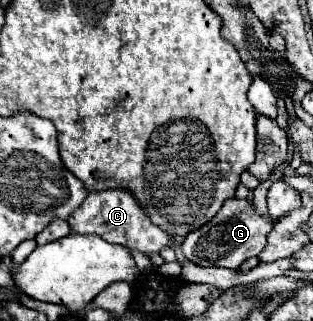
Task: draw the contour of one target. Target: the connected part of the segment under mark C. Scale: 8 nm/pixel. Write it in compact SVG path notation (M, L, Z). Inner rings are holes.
M115 187L115 189L105 189L105 191L91 191L85 201L81 203L79 209L75 209L69 217L69 225L75 233L93 233L103 237L109 243L119 243L127 249L153 255L159 253L165 247L173 245L173 237L151 223L151 219L145 215L145 209L137 203L135 195L127 187Z

